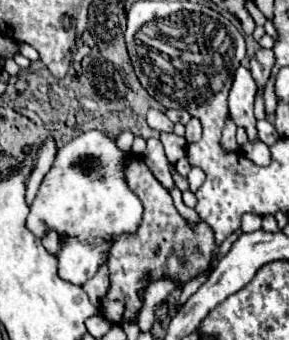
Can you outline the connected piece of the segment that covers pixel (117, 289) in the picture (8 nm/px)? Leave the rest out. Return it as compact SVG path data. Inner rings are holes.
M131 157L127 161L127 183L131 191L139 195L145 207L143 223L137 231L137 235L123 235L117 239L117 243L111 249L109 255L109 275L111 275L111 289L107 297L101 301L101 309L107 319L115 323L125 323L133 317L137 317L141 309L141 295L139 291L147 287L145 277L151 275L151 279L159 279L163 275L175 277L181 285L185 285L189 279L197 277L199 273L209 269L211 255L217 255L219 247L213 243L213 231L207 223L189 225L175 209L173 199L169 191L153 177L149 167L141 157Z

